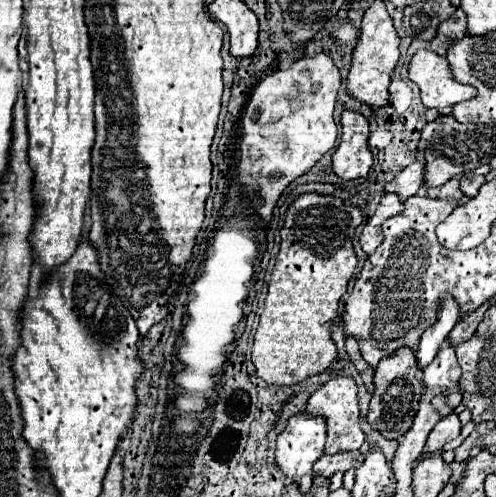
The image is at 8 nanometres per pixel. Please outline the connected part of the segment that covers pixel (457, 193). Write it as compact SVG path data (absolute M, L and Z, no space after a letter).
M449 179L449 183L441 185L441 187L431 187L427 189L427 197L433 199L463 199L463 193L459 189L459 179Z

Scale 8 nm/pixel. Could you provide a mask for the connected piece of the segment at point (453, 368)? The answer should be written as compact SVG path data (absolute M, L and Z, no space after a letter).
M445 341L437 353L437 357L423 369L423 389L449 387L449 405L455 409L462 402L462 396L457 389L461 377L461 369L455 357L455 347Z

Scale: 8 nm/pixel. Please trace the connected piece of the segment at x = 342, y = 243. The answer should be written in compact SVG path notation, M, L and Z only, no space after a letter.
M301 193L289 205L251 353L257 375L263 381L295 385L309 375L325 371L337 357L331 327L337 319L339 301L357 267L353 235L361 221L363 213L359 207L335 195Z

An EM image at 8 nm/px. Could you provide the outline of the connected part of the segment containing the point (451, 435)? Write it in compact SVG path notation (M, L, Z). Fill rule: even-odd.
M451 413L447 417L443 417L429 433L427 445L423 453L437 453L443 449L443 445L451 439L455 439L461 433L461 421L457 417L457 413Z

